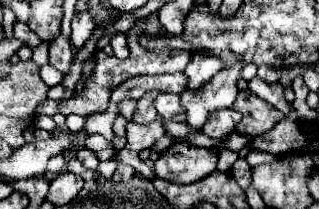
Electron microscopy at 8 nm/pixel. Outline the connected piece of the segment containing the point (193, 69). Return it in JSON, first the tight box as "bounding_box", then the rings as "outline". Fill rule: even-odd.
{"bounding_box":[183,53,223,91],"outline":[[[193,53],[191,63],[183,71],[187,75],[187,91],[197,91],[209,83],[217,71],[223,69],[223,63],[217,57],[207,57],[203,53]]]}

